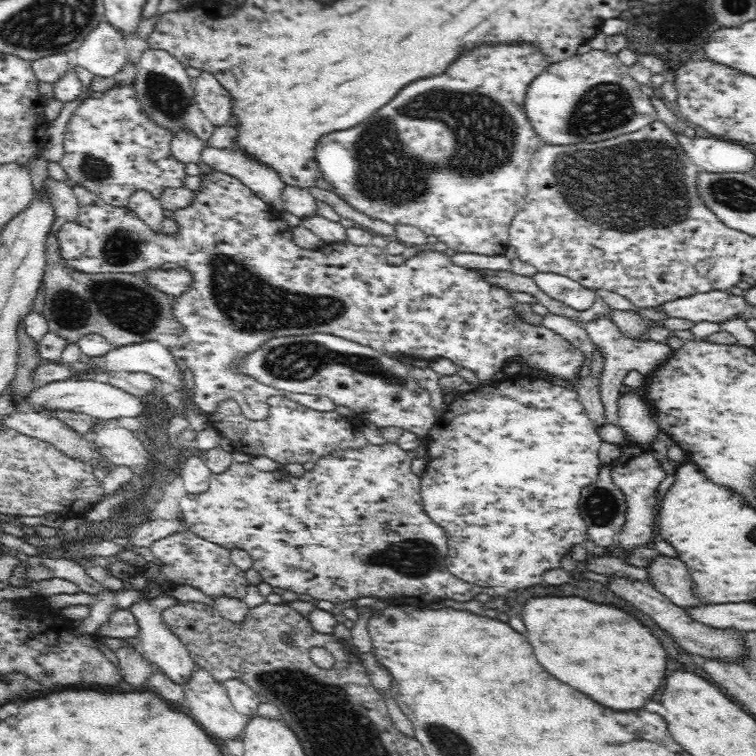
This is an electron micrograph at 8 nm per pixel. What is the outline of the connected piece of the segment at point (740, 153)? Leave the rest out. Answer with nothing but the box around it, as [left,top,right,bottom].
[677,135,754,173]

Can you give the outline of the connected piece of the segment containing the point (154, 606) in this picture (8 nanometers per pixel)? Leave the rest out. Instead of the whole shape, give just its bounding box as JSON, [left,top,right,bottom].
[129,594,196,684]

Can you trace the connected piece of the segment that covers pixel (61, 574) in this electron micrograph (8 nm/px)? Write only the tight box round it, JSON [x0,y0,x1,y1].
[29,555,102,593]

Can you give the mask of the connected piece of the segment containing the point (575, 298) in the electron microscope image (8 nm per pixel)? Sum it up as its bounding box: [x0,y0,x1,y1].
[533,272,598,311]

